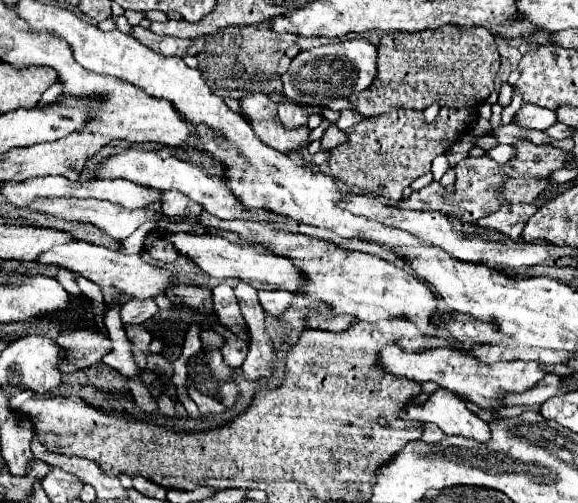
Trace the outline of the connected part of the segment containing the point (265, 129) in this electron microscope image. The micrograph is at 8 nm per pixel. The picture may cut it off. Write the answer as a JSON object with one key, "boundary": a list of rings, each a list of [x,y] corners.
{"boundary":[[[263,93],[245,95],[241,99],[241,107],[247,113],[255,135],[263,143],[271,145],[273,149],[281,153],[289,153],[307,145],[307,137],[311,131],[307,127],[299,127],[291,131],[285,129],[277,117],[277,105],[267,95]]]}

